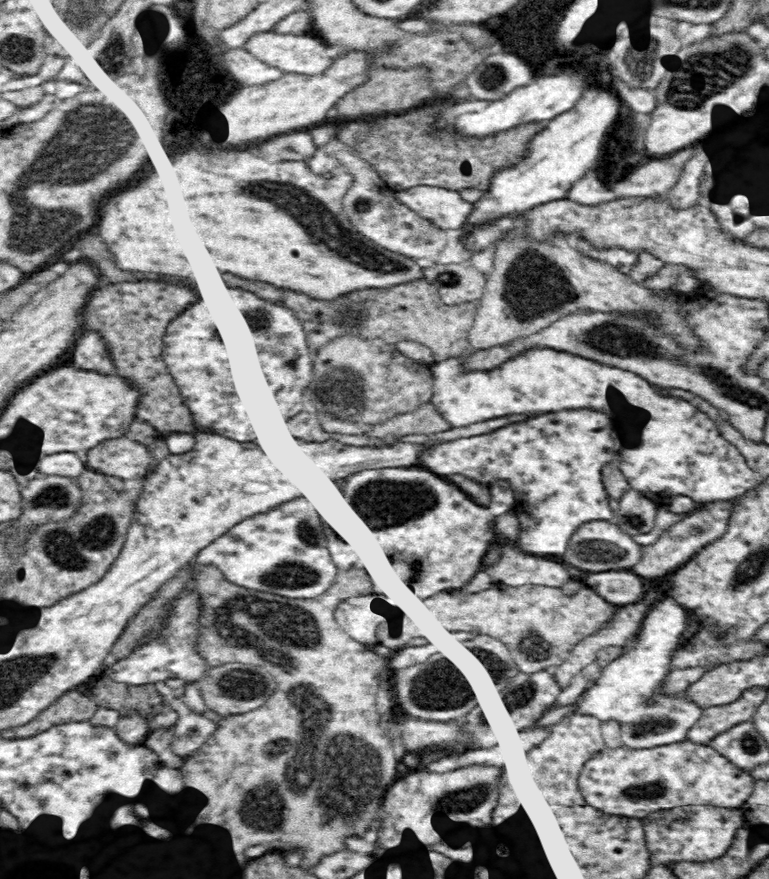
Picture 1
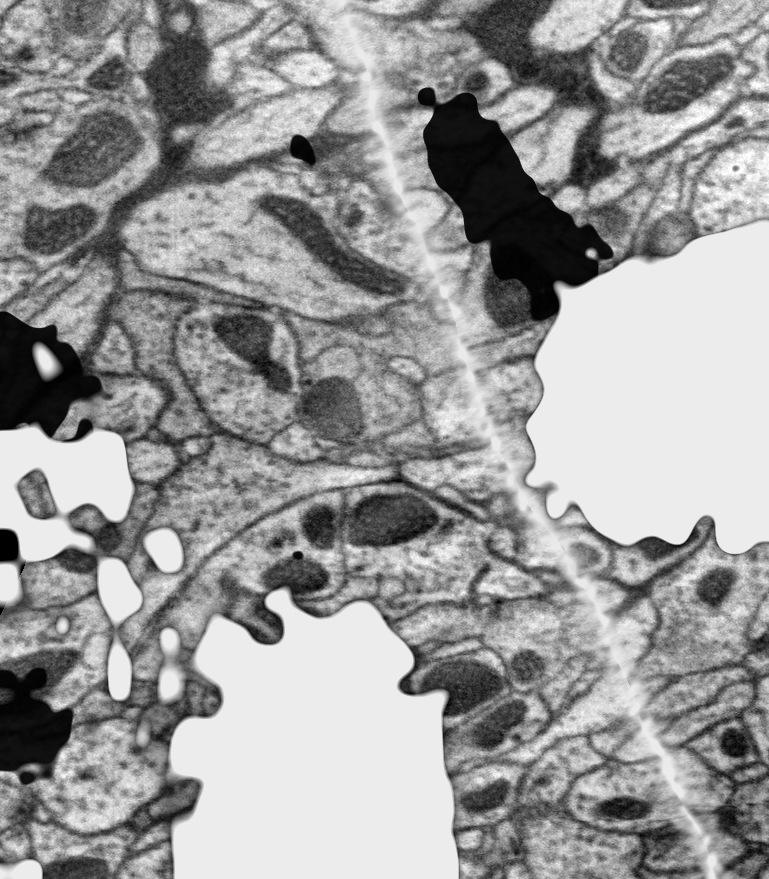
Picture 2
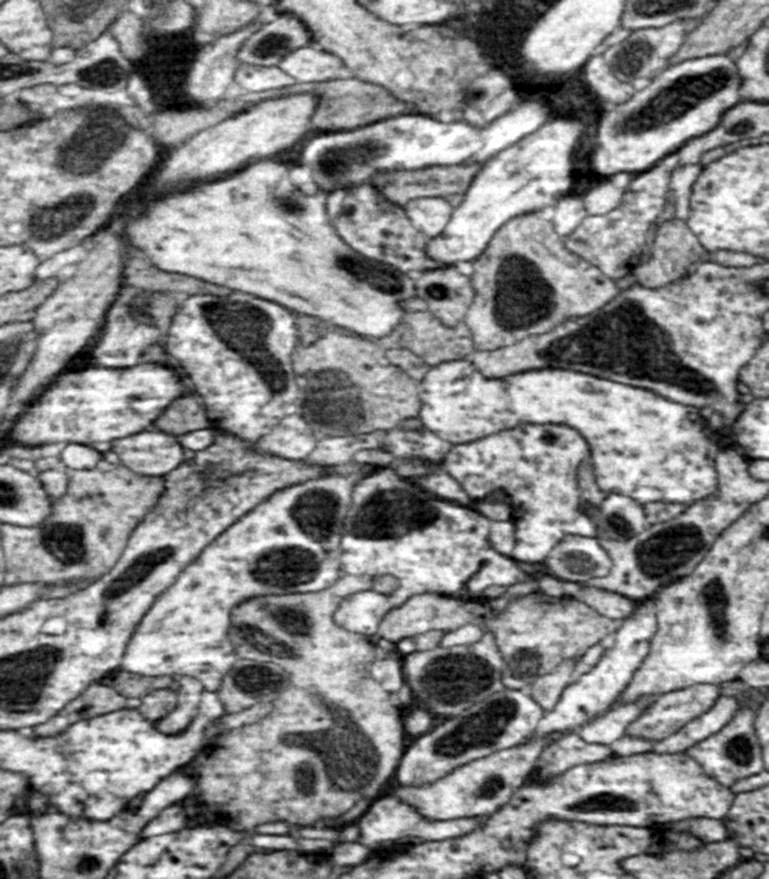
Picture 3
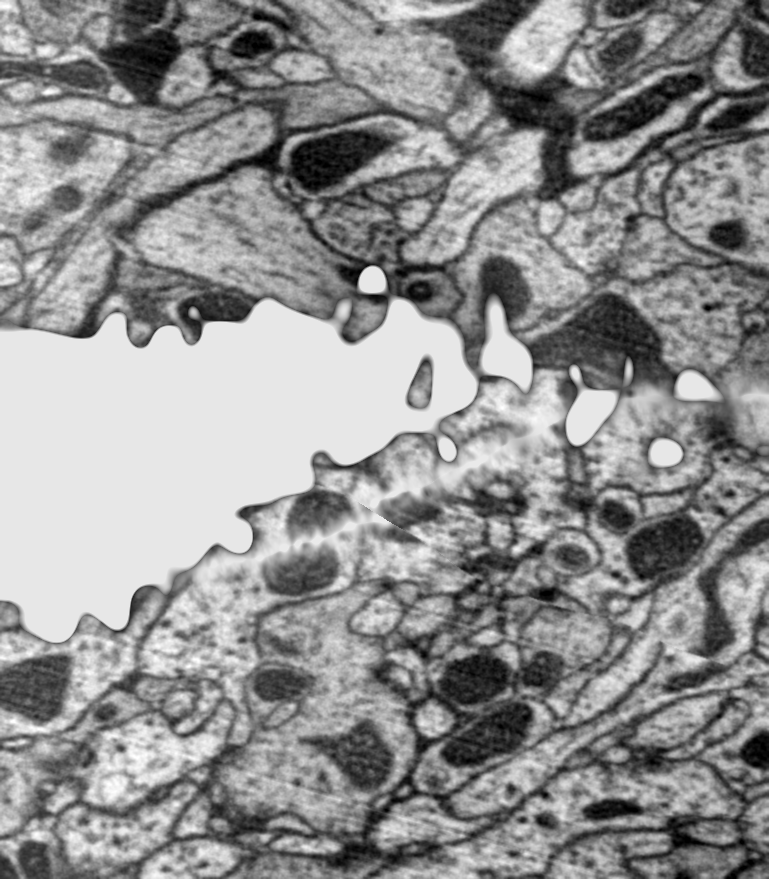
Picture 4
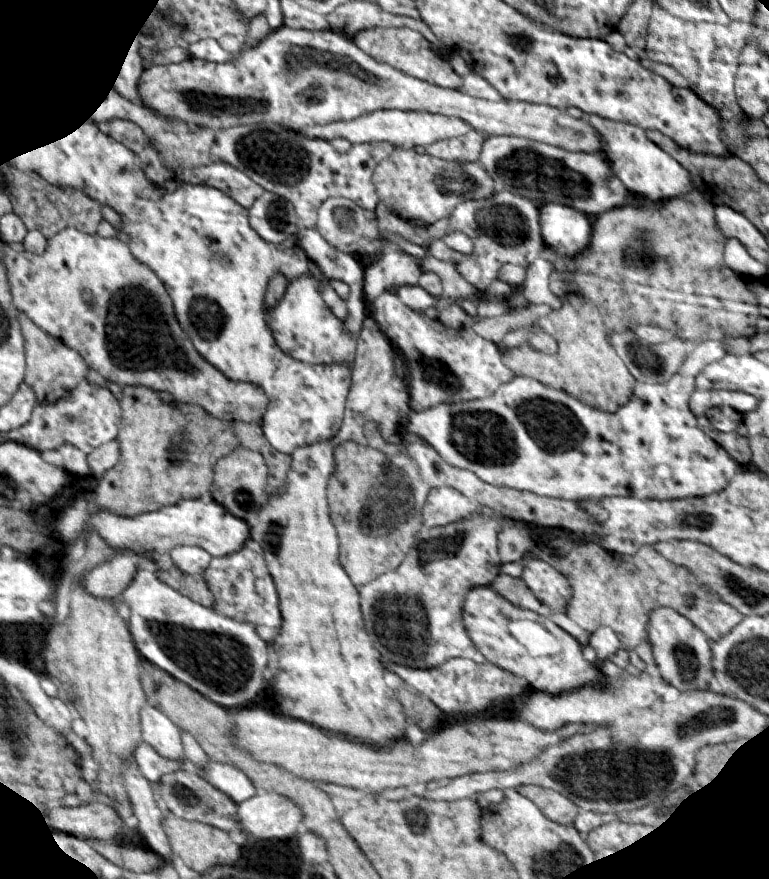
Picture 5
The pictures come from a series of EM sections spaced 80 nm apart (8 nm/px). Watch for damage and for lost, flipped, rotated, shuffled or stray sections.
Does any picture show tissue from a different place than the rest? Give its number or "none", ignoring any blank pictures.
none

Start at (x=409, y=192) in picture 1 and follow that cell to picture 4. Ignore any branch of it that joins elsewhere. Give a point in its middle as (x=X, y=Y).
(x=412, y=214)

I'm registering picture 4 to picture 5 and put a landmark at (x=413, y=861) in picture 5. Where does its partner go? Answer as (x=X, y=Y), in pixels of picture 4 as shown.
(x=44, y=163)

